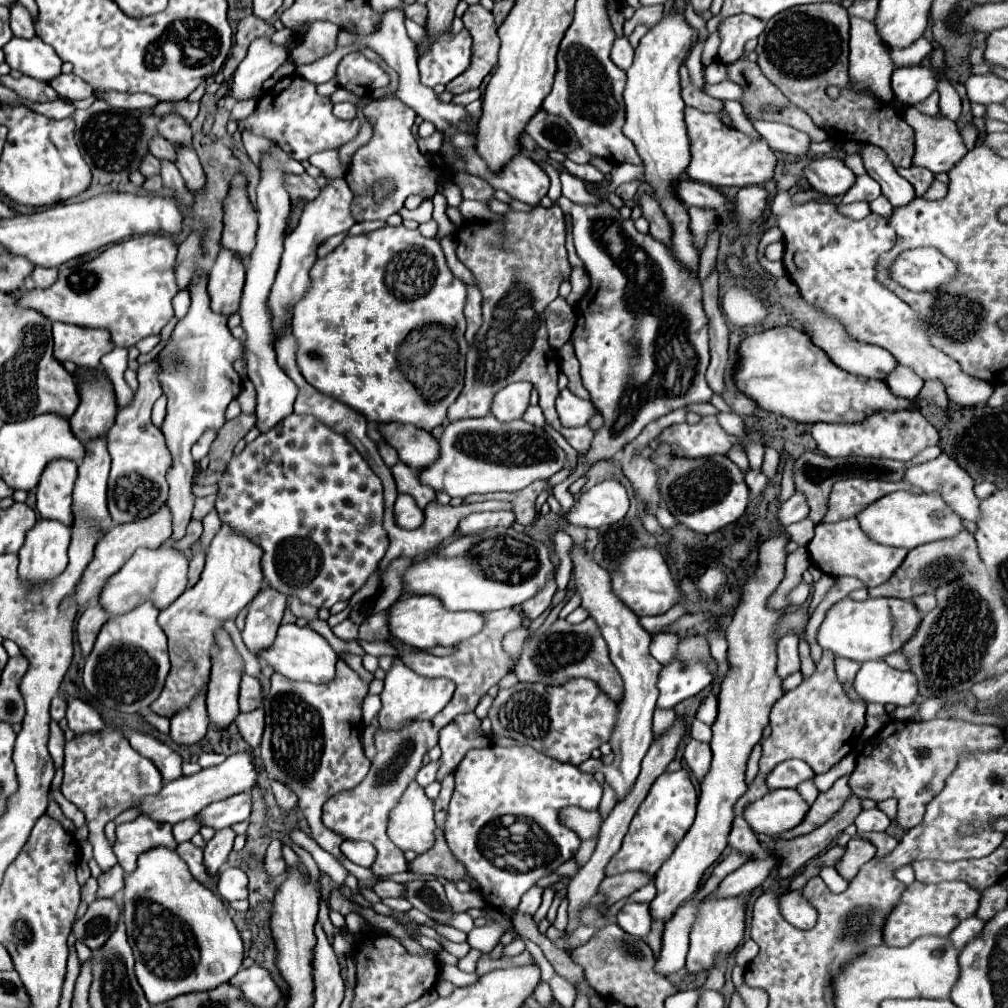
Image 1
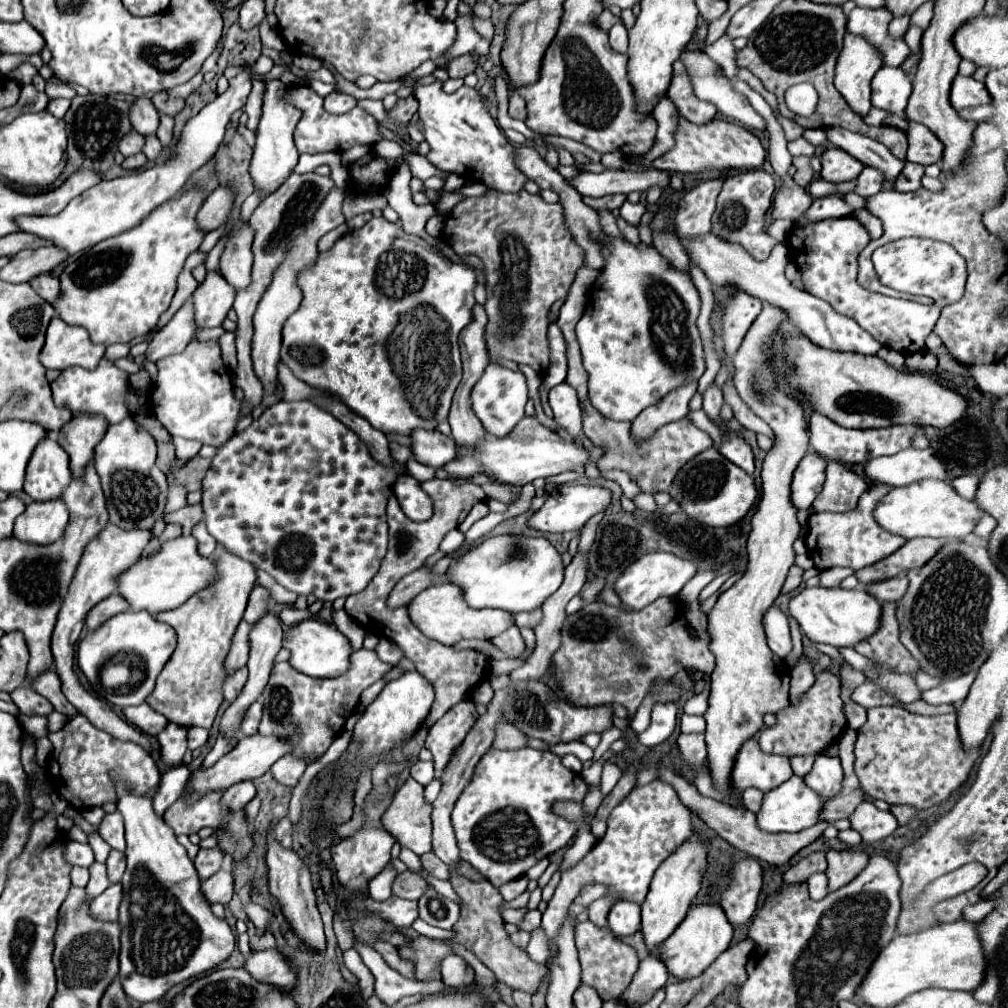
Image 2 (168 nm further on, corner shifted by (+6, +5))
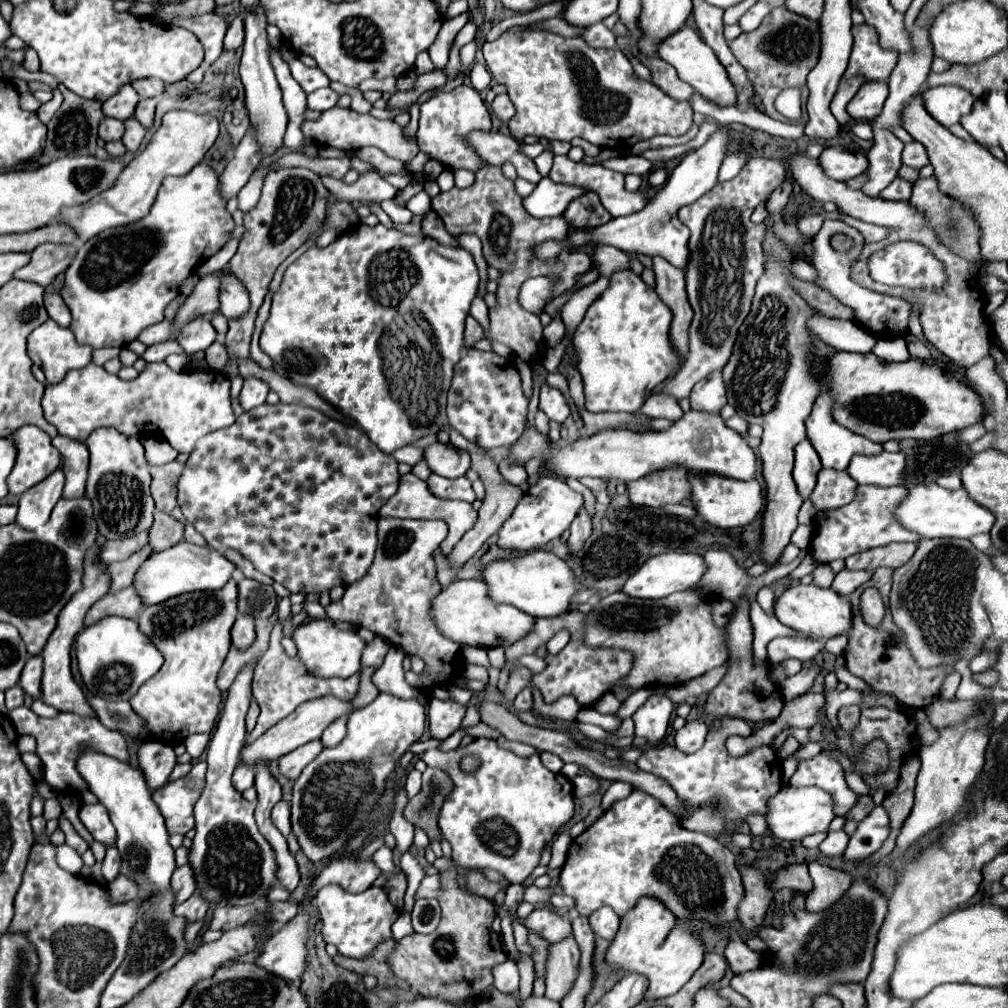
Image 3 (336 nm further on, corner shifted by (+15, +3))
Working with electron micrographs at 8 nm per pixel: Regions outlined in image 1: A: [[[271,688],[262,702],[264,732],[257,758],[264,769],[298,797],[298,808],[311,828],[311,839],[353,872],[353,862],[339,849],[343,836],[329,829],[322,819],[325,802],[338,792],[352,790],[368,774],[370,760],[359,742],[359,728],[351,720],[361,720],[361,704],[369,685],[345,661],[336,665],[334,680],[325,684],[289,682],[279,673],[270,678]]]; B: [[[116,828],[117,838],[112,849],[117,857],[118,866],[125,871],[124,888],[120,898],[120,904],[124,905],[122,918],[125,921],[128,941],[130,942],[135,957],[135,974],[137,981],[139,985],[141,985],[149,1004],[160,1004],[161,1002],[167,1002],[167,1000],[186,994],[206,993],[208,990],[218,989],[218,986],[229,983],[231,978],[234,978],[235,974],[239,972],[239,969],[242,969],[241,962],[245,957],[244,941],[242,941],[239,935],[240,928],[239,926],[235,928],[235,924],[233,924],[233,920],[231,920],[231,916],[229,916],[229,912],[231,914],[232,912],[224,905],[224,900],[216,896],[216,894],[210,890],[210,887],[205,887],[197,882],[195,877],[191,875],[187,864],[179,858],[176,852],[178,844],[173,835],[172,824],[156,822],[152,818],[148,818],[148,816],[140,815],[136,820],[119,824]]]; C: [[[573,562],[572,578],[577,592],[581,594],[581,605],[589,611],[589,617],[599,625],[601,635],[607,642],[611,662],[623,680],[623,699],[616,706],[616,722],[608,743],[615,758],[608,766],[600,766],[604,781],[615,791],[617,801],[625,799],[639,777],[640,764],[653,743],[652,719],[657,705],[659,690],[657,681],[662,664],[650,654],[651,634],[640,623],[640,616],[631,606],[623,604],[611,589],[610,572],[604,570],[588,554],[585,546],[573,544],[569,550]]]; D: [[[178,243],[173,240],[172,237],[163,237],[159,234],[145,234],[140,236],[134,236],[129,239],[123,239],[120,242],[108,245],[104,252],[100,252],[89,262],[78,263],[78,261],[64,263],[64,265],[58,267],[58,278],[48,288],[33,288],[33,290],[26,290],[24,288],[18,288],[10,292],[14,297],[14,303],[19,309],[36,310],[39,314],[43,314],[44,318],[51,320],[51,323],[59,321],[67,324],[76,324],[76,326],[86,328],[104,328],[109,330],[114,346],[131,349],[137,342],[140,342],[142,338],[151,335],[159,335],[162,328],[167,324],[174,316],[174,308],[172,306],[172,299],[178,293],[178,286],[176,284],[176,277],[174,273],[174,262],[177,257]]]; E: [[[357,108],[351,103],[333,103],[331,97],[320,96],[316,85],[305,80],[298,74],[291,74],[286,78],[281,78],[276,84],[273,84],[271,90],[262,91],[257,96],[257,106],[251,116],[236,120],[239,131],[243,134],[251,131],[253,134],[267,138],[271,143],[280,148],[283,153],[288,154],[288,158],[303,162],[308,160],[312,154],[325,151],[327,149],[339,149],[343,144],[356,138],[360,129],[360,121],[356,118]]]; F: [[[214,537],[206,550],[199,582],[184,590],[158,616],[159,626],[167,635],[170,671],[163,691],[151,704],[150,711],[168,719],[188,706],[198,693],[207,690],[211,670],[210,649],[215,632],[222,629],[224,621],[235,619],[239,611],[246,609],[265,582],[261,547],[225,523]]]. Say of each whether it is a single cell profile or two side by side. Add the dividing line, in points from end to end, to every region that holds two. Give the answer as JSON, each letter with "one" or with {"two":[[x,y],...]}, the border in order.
{"A":"one","B":{"two":[[175,851],[162,846],[146,850],[137,858],[136,867],[125,876]]},"C":"one","D":"one","E":{"two":[[334,103],[331,110],[337,117],[341,119],[355,118]]},"F":"one"}

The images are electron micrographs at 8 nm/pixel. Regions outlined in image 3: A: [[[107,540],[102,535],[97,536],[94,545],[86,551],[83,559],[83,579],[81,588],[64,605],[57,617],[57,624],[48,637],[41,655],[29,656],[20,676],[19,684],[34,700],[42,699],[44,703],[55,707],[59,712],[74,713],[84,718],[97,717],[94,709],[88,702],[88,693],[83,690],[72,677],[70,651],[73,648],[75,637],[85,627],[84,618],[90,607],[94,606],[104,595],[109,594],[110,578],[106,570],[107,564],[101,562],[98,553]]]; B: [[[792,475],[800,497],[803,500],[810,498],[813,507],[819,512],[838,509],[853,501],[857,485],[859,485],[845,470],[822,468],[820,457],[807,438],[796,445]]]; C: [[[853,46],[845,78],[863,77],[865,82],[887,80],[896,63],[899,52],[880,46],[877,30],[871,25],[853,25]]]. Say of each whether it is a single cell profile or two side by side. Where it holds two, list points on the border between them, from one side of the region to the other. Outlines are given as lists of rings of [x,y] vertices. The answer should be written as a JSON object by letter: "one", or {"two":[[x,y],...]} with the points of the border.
{"A":{"two":[[41,655],[41,677],[41,698]]},"B":{"two":[[823,468],[816,475],[815,485],[811,490],[810,497]]},"C":"one"}

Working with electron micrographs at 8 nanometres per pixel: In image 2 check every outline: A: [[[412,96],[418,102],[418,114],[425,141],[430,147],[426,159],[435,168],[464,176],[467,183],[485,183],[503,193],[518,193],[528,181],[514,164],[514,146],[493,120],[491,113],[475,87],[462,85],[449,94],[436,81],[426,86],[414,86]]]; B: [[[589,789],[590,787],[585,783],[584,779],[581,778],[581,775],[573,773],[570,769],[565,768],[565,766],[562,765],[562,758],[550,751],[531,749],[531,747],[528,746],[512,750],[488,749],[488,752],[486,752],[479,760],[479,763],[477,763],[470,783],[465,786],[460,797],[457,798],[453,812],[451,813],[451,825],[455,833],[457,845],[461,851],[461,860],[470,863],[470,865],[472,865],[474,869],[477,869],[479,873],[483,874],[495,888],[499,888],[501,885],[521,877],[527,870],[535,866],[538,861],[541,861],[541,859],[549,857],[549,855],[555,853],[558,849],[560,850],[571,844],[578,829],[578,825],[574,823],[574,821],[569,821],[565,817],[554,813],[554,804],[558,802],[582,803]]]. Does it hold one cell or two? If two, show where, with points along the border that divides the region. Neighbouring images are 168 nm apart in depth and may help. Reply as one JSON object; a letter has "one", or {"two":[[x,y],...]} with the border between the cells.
{"A":"one","B":"one"}

